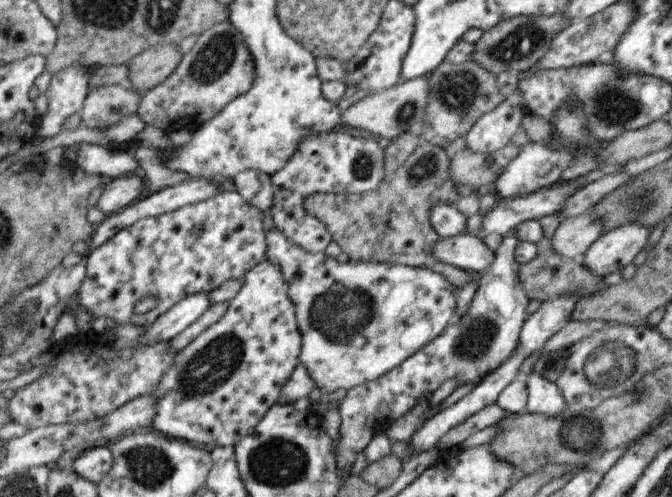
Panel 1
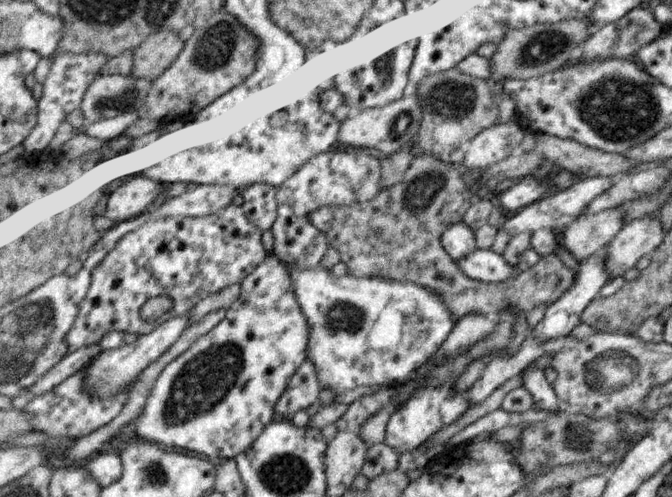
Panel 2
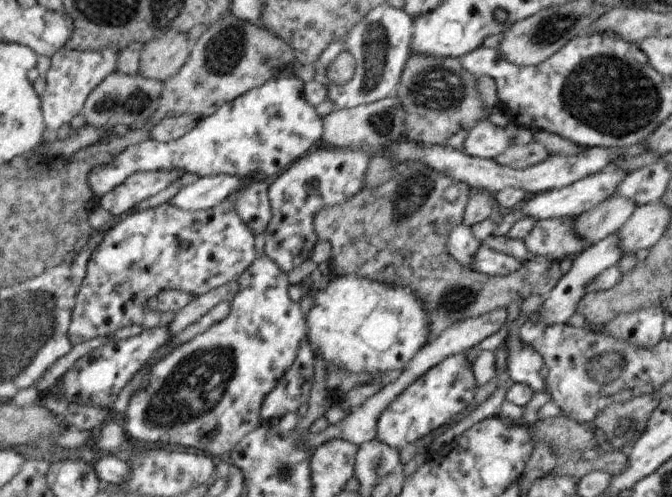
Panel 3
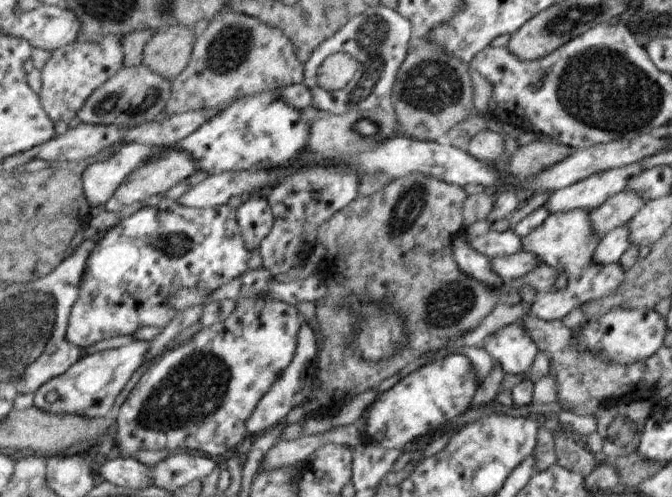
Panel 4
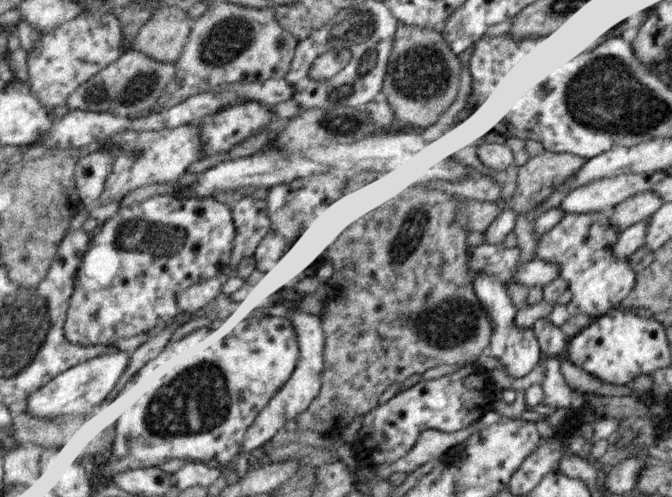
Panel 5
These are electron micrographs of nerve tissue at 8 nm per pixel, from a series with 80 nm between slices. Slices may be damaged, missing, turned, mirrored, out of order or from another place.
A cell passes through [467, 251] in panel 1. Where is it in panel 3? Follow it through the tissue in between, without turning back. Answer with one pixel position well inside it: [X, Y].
[488, 262]

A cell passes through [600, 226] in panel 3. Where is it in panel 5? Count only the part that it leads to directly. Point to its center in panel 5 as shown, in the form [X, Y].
[639, 208]

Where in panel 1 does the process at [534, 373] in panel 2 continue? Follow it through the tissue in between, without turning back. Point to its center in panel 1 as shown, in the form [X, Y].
[544, 399]

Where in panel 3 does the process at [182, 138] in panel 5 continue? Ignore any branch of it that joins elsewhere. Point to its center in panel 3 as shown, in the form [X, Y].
[141, 187]

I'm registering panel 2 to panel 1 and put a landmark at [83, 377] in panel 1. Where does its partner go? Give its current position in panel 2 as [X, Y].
[87, 383]

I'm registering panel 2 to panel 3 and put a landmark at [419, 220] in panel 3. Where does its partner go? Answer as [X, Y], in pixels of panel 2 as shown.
[424, 229]

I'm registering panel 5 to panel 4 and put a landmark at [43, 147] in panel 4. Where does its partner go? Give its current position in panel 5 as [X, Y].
[34, 136]

